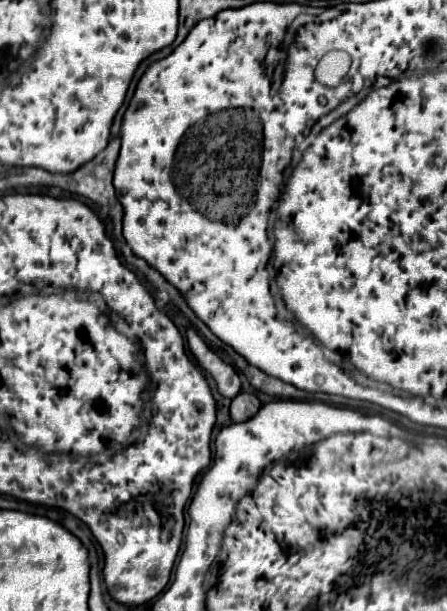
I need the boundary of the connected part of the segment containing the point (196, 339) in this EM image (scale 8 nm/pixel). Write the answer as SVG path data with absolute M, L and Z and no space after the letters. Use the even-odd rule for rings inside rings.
M194 328L186 330L186 338L188 338L190 352L196 356L198 364L206 372L212 374L212 378L216 380L216 386L218 386L220 394L226 396L226 398L234 398L240 392L240 378L238 378L234 366L226 364L220 356L216 356Z

